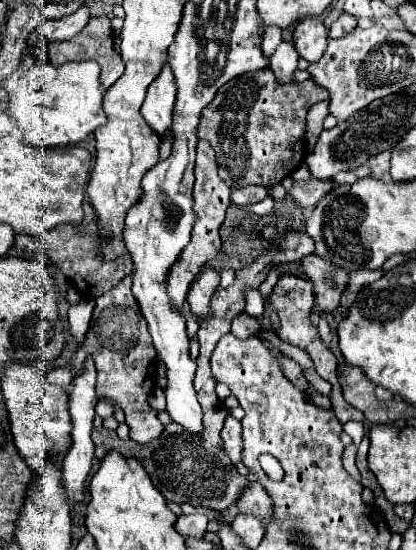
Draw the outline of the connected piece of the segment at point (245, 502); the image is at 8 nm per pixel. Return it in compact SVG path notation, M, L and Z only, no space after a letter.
M252 482L248 488L244 488L248 492L244 492L238 500L238 510L240 512L246 512L246 514L254 514L258 516L260 520L264 520L262 524L266 526L268 524L268 518L272 514L272 500L270 496L266 494L266 490L258 484L258 482Z

